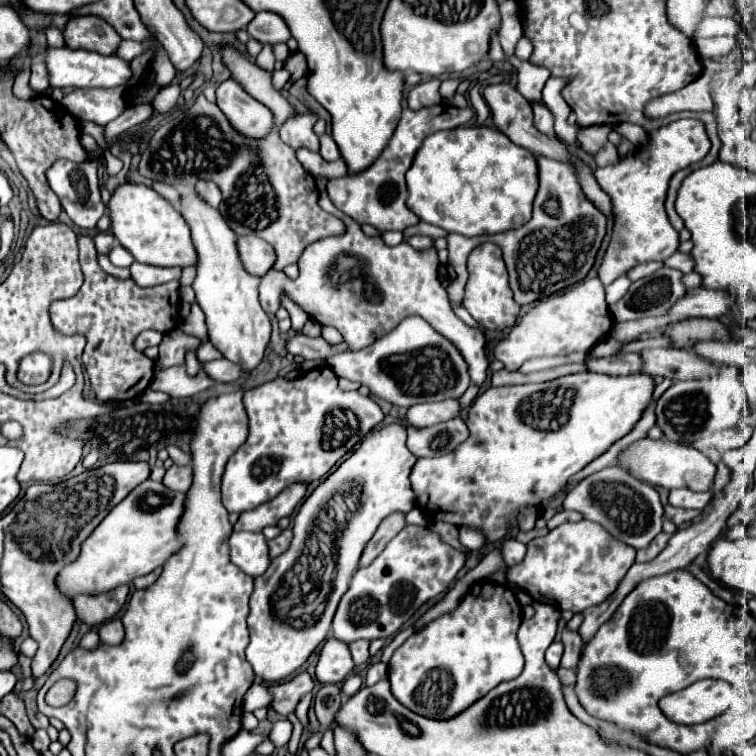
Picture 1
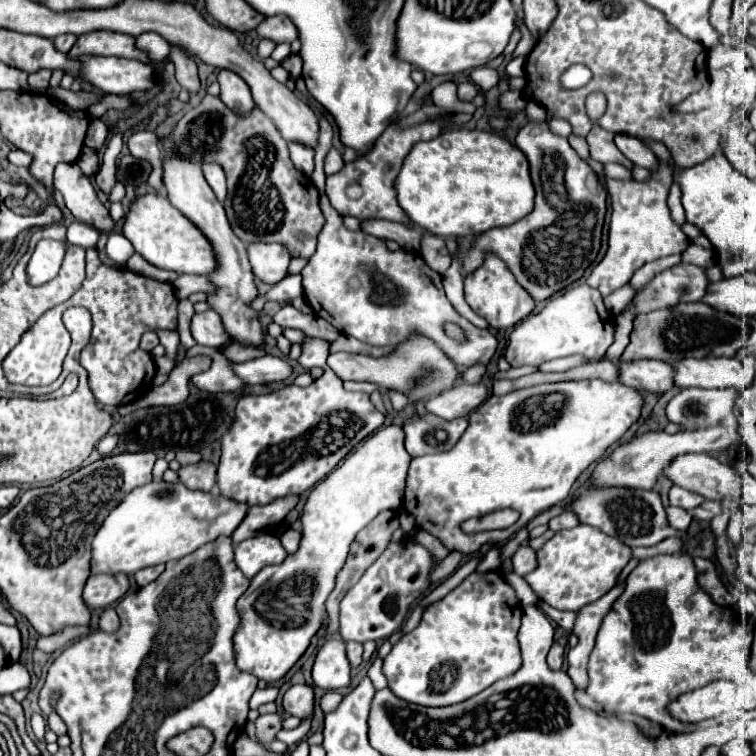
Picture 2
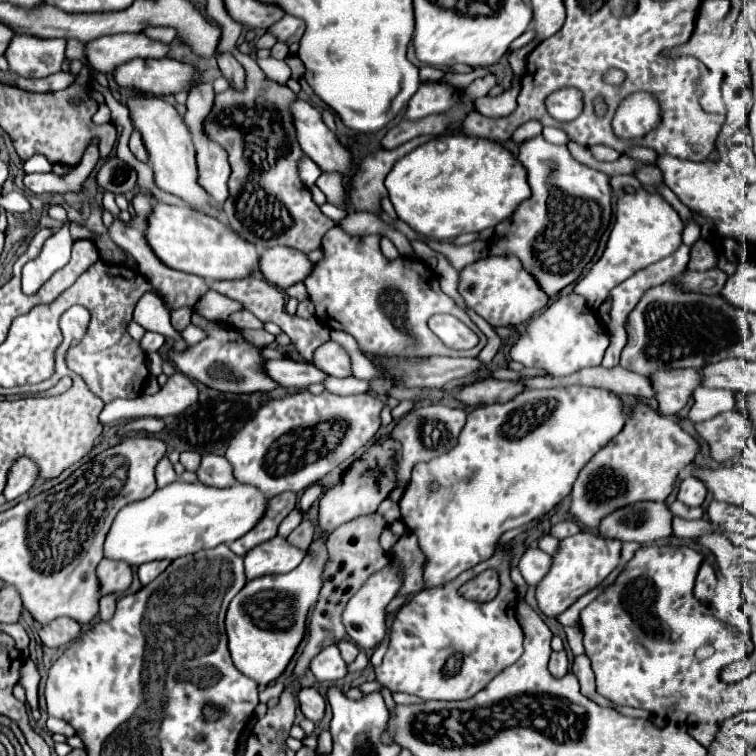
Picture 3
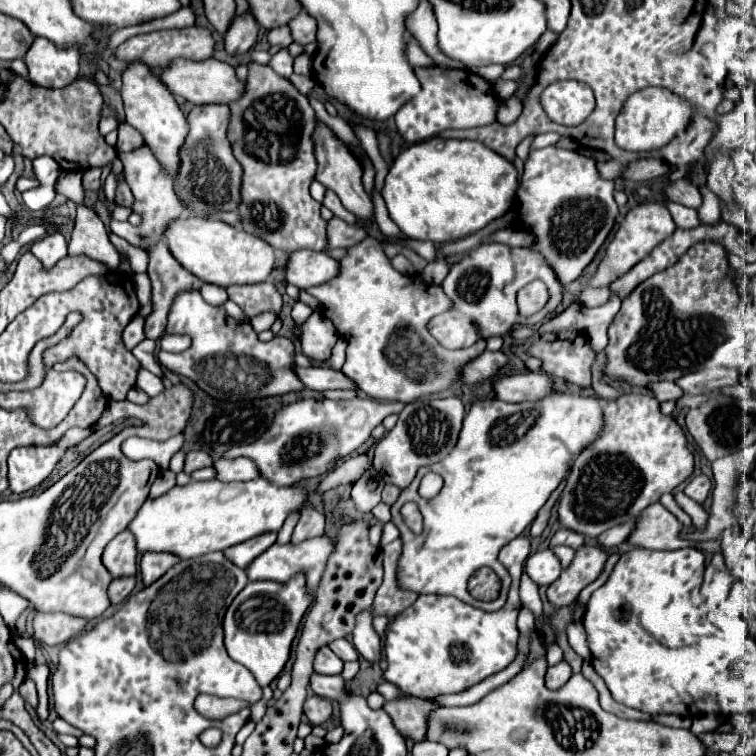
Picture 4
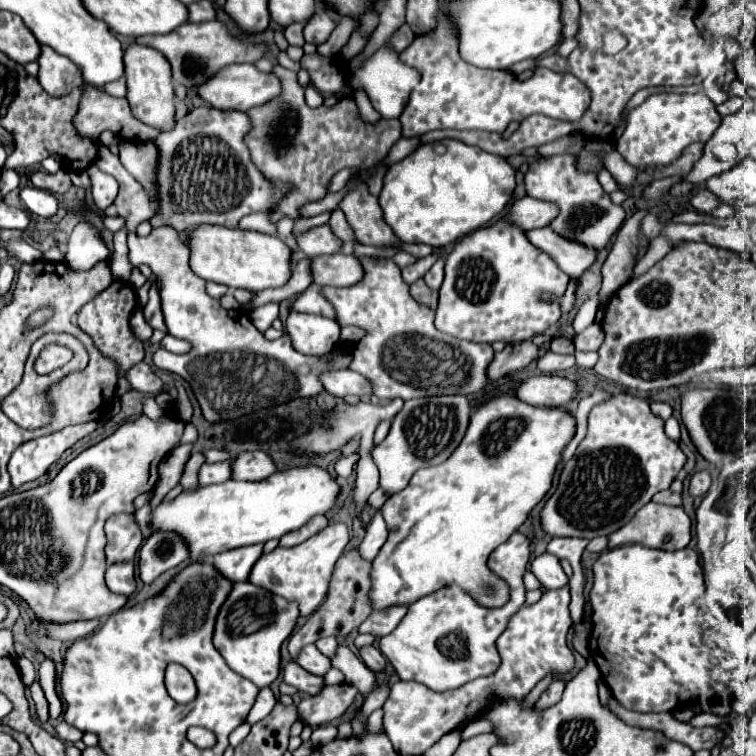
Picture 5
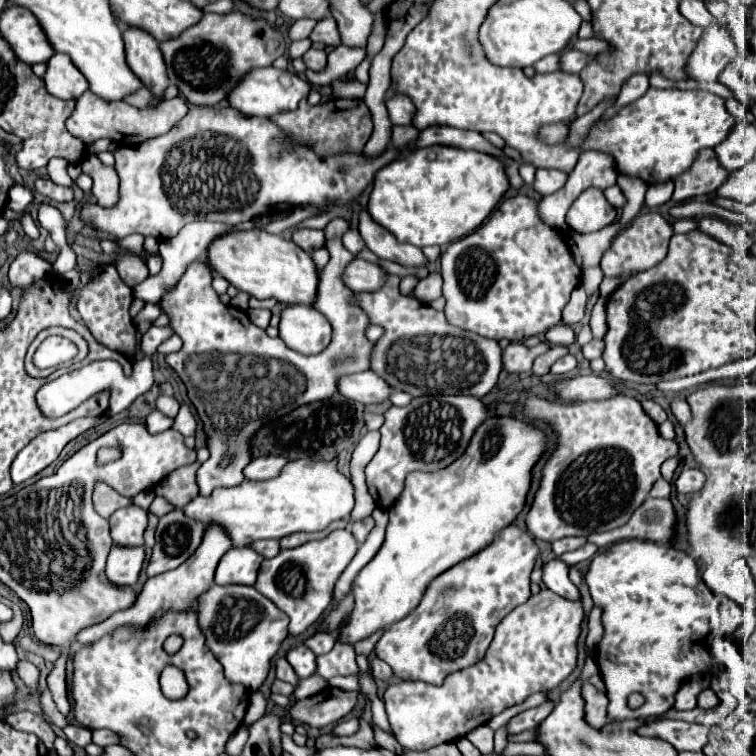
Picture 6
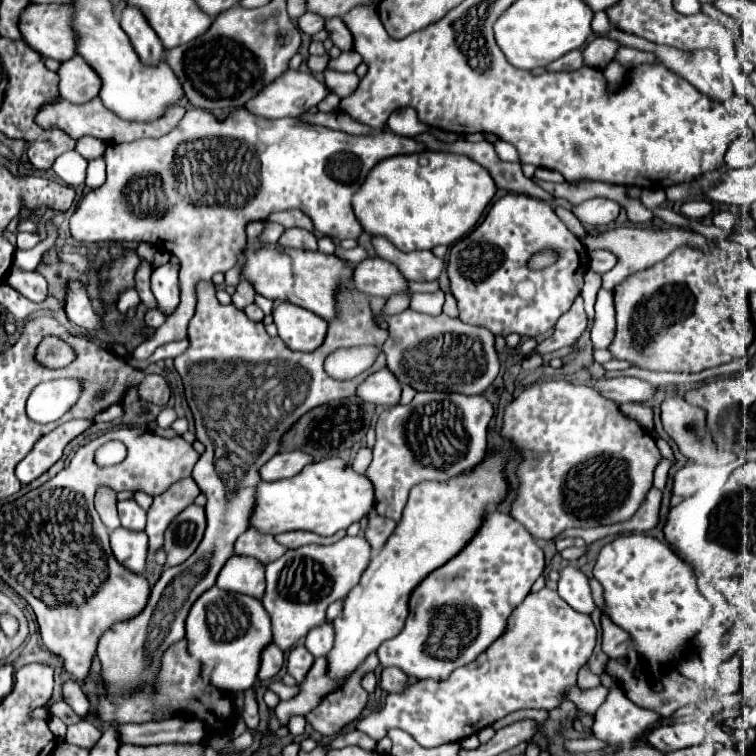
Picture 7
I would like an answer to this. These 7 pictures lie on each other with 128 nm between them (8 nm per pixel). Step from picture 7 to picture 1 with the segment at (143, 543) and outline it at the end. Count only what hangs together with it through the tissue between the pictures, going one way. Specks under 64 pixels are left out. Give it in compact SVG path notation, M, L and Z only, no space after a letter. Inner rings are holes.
M110 620L108 624L102 624L98 628L98 634L100 634L100 642L102 644L108 644L108 646L116 646L124 640L124 628L122 628L122 622L120 620Z

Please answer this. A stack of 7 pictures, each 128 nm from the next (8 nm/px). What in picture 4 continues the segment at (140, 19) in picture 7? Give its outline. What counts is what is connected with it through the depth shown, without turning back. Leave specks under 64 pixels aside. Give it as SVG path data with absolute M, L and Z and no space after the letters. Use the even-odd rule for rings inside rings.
M128 64L126 72L122 74L122 98L124 98L124 110L126 110L126 122L134 126L142 138L144 144L152 150L160 166L168 172L168 176L176 182L178 170L180 170L180 148L188 136L188 122L178 108L174 96L164 90L160 80L152 76L152 68L146 64Z

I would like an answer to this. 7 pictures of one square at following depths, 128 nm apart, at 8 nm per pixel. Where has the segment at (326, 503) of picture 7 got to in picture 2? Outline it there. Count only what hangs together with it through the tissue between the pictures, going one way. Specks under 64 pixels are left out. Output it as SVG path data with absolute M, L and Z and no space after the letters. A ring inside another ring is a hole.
M152 480L140 488L134 488L122 504L118 504L92 540L90 574L136 574L142 568L180 560L194 552L204 542L212 542L218 536L236 530L244 520L248 506L224 500L224 496L212 496L210 492L198 492L182 488L180 482L168 484L164 480Z

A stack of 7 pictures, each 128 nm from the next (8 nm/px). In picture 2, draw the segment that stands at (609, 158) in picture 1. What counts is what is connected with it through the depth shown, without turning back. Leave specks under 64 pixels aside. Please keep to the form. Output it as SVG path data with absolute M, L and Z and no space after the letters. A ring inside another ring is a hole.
M608 162L604 164L604 174L606 176L612 176L612 178L632 178L630 170L618 162Z

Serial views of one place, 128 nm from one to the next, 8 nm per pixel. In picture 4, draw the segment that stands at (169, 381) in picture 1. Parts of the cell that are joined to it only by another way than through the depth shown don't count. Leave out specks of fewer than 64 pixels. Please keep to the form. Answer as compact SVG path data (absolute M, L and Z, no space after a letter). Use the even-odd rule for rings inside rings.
M198 290L182 292L176 298L168 316L166 332L192 336L192 346L178 354L160 352L160 364L180 376L188 376L204 392L216 396L216 400L252 400L304 388L290 370L294 364L292 340L272 338L270 342L260 342L250 324L236 322L224 312L224 308L208 306Z

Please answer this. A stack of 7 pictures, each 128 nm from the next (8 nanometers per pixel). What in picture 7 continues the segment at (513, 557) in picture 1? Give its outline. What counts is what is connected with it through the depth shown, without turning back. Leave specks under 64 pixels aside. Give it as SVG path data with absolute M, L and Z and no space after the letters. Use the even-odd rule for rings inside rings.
M572 564L564 566L558 578L558 594L564 602L568 602L574 610L584 612L584 614L592 614L594 610L594 600L590 596L590 588L588 588L588 578L574 568Z

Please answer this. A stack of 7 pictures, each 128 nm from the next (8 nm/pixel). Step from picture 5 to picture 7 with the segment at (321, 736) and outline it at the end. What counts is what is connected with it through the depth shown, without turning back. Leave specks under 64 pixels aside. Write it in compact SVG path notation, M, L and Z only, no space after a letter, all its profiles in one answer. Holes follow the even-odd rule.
M542 588L540 592L530 592L520 606L514 608L514 612L508 618L506 632L490 644L488 650L484 650L474 662L454 670L448 680L418 680L414 684L408 684L402 692L394 692L386 696L386 704L380 712L364 716L354 722L354 728L368 734L374 740L382 740L388 728L400 728L408 732L418 744L424 748L458 742L462 738L468 738L476 734L478 730L492 726L496 720L504 718L506 714L522 708L542 708L550 710L556 708L564 698L572 700L580 710L594 714L600 704L604 702L609 690L600 685L588 690L578 690L576 676L578 670L586 664L596 644L596 628L592 626L592 620L588 614L580 614L574 608L568 608L560 596L556 596L556 590Z

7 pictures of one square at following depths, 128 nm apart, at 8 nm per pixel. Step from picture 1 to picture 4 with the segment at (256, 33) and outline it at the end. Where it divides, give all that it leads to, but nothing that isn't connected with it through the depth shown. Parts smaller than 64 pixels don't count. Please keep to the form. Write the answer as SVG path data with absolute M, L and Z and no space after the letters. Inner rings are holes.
M300 12L296 18L292 18L288 22L288 28L292 40L298 44L312 44L316 38L316 22L306 12Z

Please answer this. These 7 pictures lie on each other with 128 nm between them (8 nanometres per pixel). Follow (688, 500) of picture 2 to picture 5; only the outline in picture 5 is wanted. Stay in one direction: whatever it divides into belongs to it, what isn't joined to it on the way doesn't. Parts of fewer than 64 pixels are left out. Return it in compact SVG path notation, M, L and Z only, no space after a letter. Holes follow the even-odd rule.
M706 470L696 472L690 480L690 494L692 496L704 496L710 488L710 474Z

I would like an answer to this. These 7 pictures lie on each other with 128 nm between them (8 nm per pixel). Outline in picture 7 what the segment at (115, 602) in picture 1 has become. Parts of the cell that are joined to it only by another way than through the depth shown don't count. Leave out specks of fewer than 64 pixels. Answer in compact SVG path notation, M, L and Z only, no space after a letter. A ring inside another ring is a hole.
M136 500L118 502L118 514L122 528L132 532L142 532L146 528L146 512L136 504Z

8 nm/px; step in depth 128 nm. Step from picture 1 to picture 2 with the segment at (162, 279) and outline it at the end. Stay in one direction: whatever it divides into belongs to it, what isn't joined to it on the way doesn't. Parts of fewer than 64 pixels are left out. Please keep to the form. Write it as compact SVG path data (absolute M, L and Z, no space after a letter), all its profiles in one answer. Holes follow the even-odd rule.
M134 254L128 264L126 264L128 270L140 274L140 276L148 276L148 278L154 278L154 280L164 280L164 282L174 282L178 278L176 272L168 272L162 268L156 268L152 264L148 264L140 254Z

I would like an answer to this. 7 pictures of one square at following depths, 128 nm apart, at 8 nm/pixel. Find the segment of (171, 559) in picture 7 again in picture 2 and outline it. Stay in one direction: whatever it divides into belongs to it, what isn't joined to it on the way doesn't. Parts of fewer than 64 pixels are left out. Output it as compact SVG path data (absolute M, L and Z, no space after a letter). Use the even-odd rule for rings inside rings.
M152 566L152 568L144 568L144 570L136 572L134 578L136 578L138 586L146 586L146 584L154 582L162 572L164 572L164 566Z

